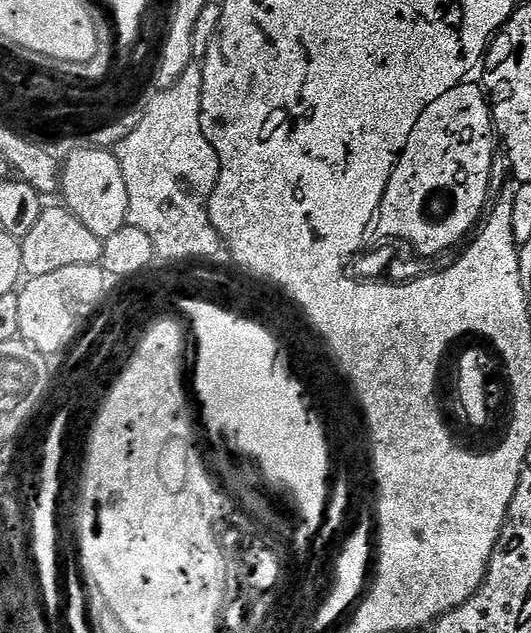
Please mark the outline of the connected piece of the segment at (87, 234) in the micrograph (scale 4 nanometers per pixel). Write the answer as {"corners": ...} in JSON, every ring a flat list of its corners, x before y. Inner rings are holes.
{"corners":[[66,207,60,209,41,208,38,223,30,235,20,241,22,251,22,270,29,278,50,275,54,271,62,271,62,267,78,267,79,265,100,265,104,259,104,242,86,223,82,223]]}

